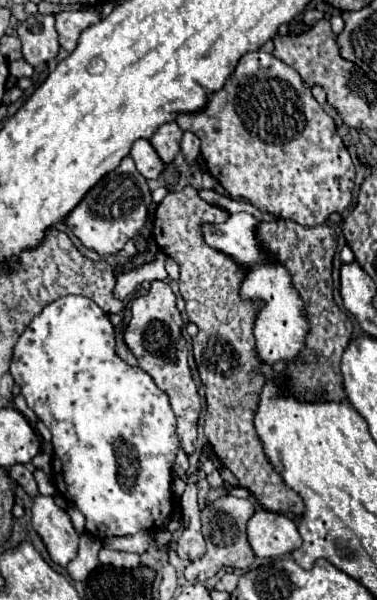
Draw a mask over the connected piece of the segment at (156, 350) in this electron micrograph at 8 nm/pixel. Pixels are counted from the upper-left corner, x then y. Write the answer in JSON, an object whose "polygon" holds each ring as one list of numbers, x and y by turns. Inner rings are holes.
{"polygon":[[153,281,149,293,137,297,131,305,131,321,125,329,125,343,135,355,137,365,147,371,153,377,155,385,169,395,173,413,177,417,177,435,181,439,181,447,187,455,191,455,197,443,197,419,201,413,201,399,187,363,189,353,185,347,185,339,181,337,181,327,183,321,169,285,163,281]]}

